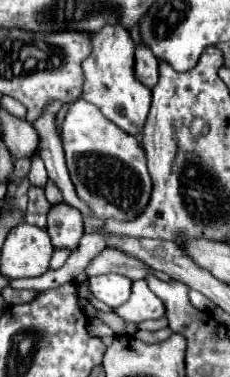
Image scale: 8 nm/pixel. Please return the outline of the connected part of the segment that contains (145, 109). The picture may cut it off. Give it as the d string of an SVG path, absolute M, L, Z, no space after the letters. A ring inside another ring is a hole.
M105 25L99 31L91 33L91 53L81 63L85 75L81 97L97 105L99 111L107 119L111 119L117 127L121 127L125 133L139 137L151 107L151 89L145 87L135 77L133 53L135 53L135 43L129 31L121 25Z

